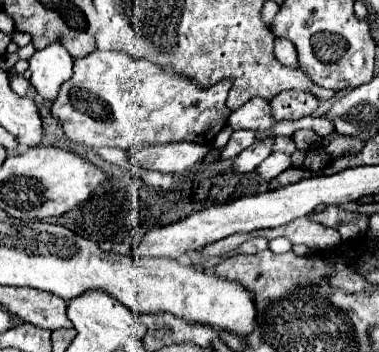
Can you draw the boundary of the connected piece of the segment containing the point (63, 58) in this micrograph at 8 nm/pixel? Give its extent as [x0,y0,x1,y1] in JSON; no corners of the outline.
[30,41,72,101]

